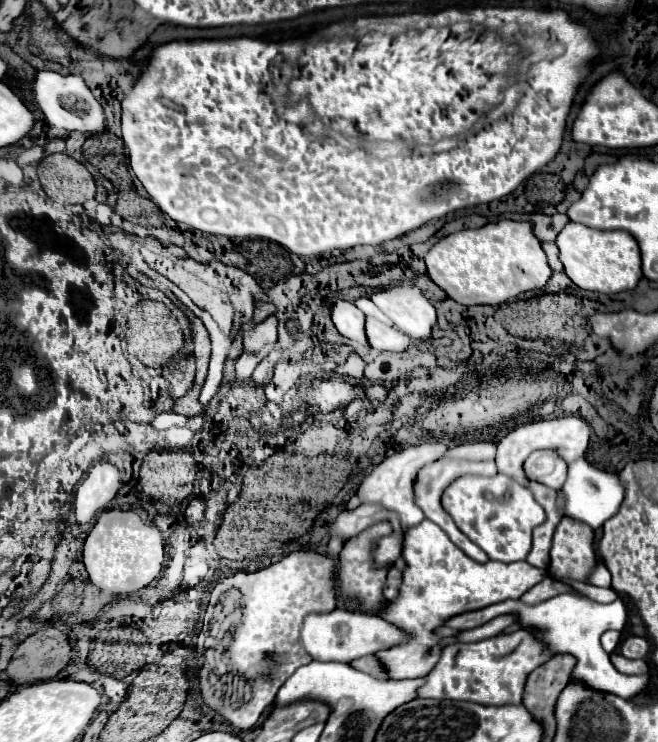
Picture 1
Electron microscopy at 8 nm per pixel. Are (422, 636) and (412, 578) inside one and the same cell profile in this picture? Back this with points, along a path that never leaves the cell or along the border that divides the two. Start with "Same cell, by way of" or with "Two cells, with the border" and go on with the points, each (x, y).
Same cell, by way of (406, 619)

